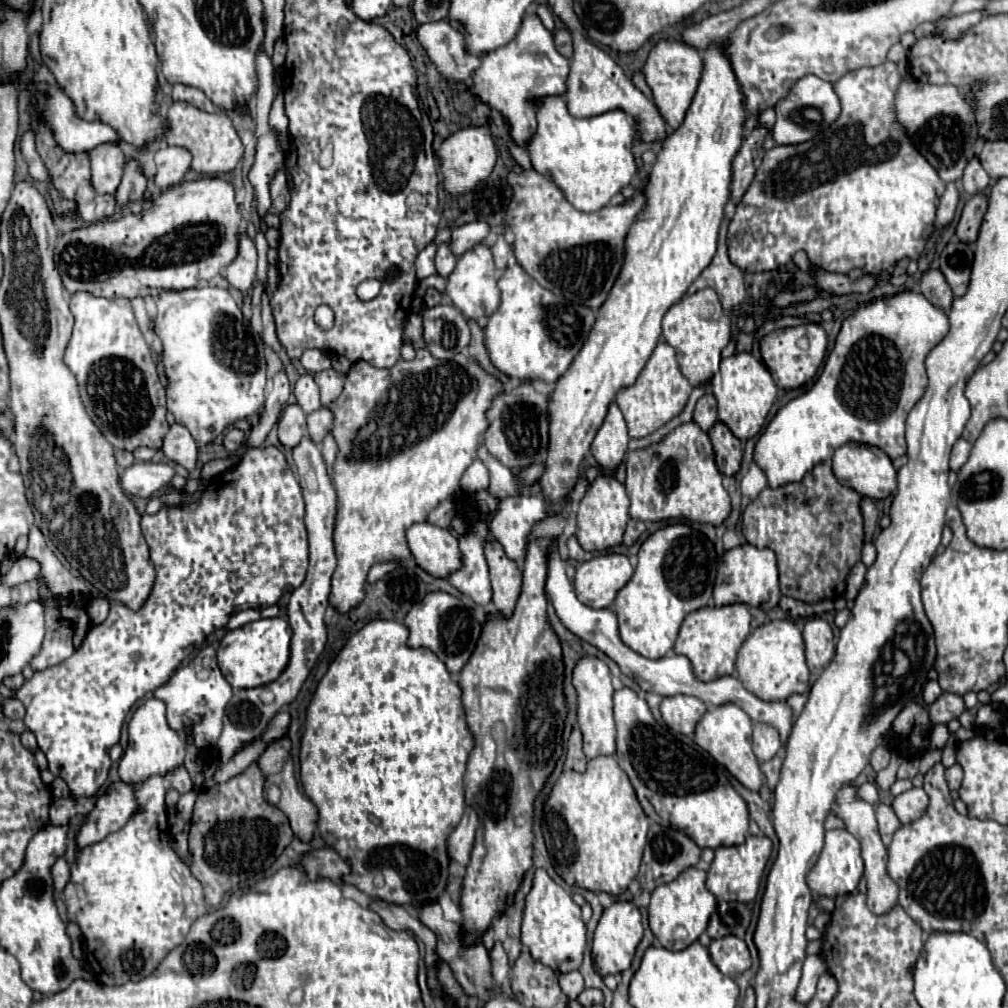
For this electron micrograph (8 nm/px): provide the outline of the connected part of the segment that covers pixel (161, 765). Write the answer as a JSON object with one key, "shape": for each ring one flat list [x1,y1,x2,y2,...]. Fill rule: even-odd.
{"shape":[[149,698,147,702,143,702,131,716,127,730,129,730,129,744,119,762,119,778,123,782,137,786,151,776,157,776,157,774,165,776,183,764,185,742,177,732,171,732,171,728,167,726,165,704,161,700]]}

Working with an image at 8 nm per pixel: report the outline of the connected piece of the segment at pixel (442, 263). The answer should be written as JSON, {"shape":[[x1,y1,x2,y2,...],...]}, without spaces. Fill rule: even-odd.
{"shape":[[441,244,439,250,437,250,437,256,435,256,435,266,437,266,437,274,443,276,443,278,449,278,449,274,453,272,457,264,457,258,451,254,449,246,447,244]]}

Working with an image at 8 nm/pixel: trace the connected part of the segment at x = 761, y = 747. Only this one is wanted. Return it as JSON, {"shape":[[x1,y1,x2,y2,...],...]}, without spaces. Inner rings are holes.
{"shape":[[753,724,753,752,759,762,773,758,783,748,777,728,771,724]]}

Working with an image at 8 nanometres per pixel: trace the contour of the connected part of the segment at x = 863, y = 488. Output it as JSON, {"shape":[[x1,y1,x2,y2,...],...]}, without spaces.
{"shape":[[847,442,847,444,839,446,833,454,833,472,841,484,847,484,861,496,867,496,873,500,887,498,889,494,893,494,897,490,897,470,893,468,891,458,883,450,867,446,867,444]]}

